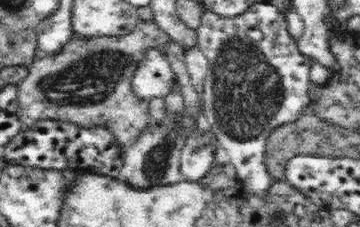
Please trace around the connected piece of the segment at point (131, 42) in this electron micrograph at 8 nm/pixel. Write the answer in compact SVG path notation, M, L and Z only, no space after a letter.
M138 20L136 27L128 34L110 37L84 37L79 33L72 33L70 41L52 55L36 58L27 67L25 79L18 85L19 118L25 123L25 127L34 125L34 121L44 119L57 119L58 121L71 121L76 125L88 127L88 125L107 125L114 134L115 141L122 149L128 150L136 143L142 129L148 127L151 121L149 114L149 102L138 100L132 92L131 79L135 73L136 65L146 49L153 47L162 51L167 58L166 45L173 39L154 20Z

